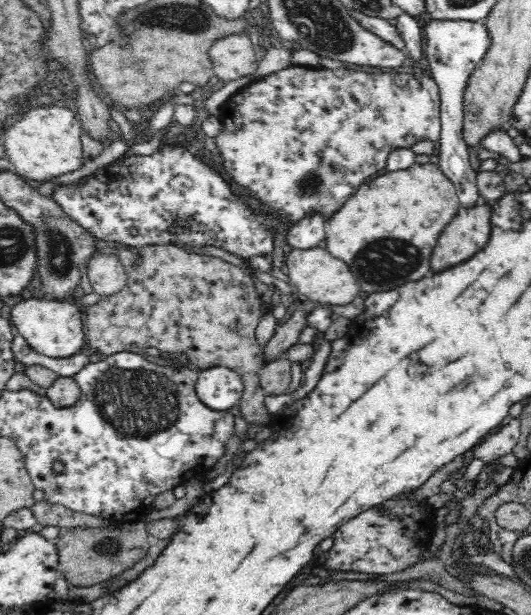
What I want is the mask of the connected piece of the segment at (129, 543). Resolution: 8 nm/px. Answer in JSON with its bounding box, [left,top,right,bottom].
[54,519,154,587]

